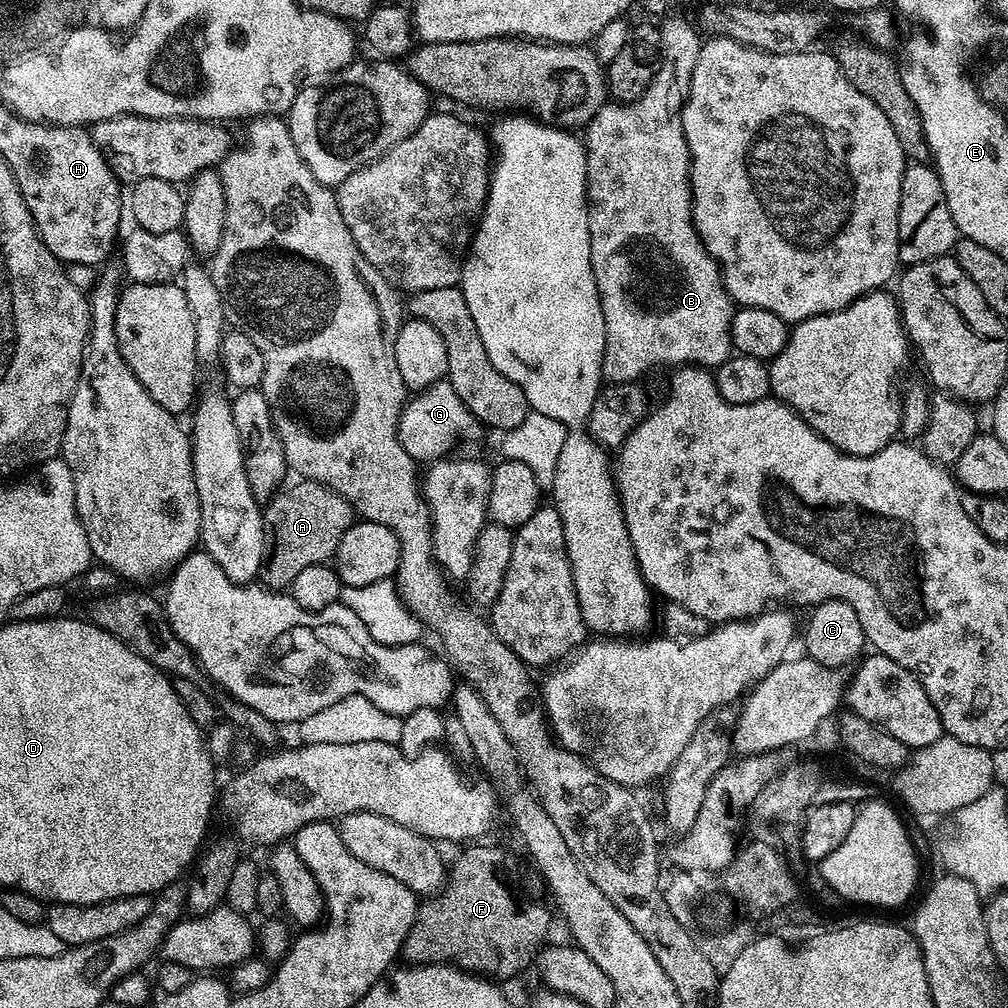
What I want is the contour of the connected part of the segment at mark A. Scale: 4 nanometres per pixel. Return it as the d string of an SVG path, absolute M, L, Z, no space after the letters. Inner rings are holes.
M300 478L295 482L277 491L263 509L267 553L258 576L265 588L273 590L291 589L294 578L306 566L329 563L335 557L338 542L342 542L342 534L354 523L354 513L346 498L313 480Z

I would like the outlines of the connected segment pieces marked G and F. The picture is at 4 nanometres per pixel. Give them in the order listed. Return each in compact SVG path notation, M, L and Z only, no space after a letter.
M439 380L431 387L417 391L413 396L416 397L413 400L411 397L400 411L400 421L396 427L396 436L402 442L406 454L410 454L413 460L434 462L445 459L459 440L472 440L482 432L480 421L474 418L474 414L470 414L470 410L466 410L451 380Z
M472 842L467 845L468 848L456 861L451 861L450 867L446 872L446 879L444 881L444 887L440 889L439 892L427 897L417 907L416 917L414 922L410 926L410 934L406 934L406 942L404 943L402 949L402 956L409 965L414 964L451 964L454 968L460 968L464 972L475 972L476 975L485 978L495 978L497 981L505 982L511 976L516 976L528 963L535 961L537 959L538 953L541 948L545 947L546 941L544 940L548 936L548 927L552 924L553 913L550 911L549 905L535 904L532 900L523 900L520 896L515 896L512 893L512 888L508 885L508 872L504 869L504 852L496 844L484 844L488 842Z

